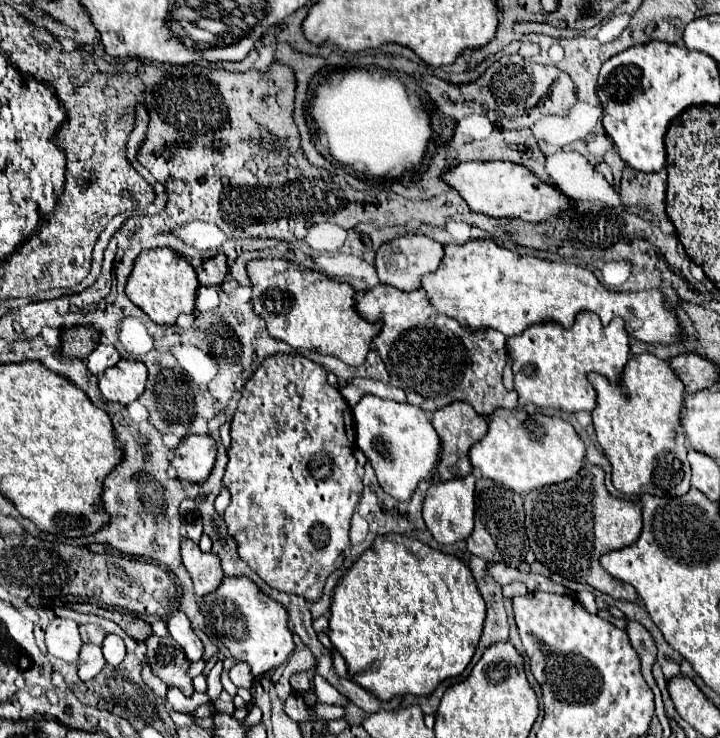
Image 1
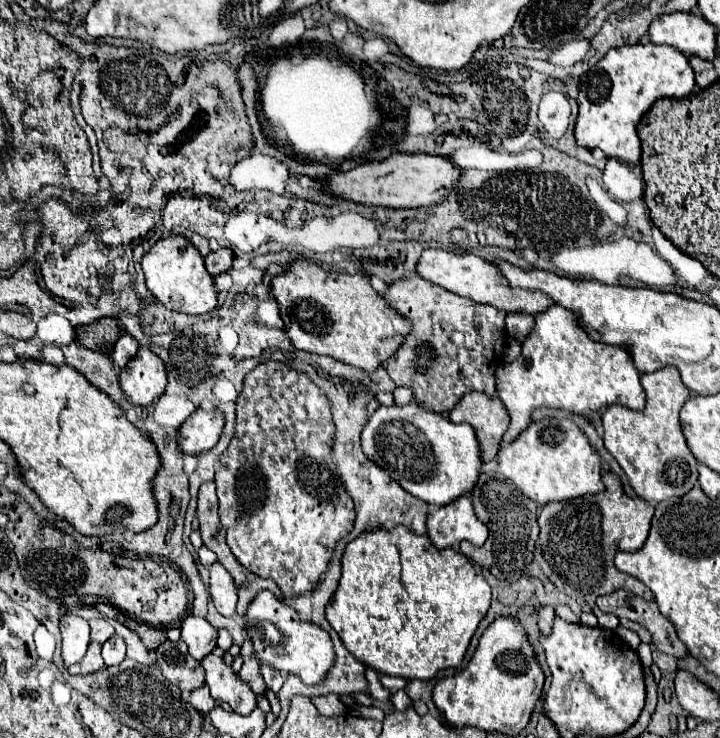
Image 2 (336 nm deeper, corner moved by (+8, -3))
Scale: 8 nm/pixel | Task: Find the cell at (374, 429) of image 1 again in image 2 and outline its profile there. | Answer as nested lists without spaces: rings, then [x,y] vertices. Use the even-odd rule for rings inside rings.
[[[418,404],[380,406],[362,430],[362,446],[368,458],[398,480],[406,492],[434,506],[444,506],[470,494],[484,464],[476,432],[470,424],[454,424]]]

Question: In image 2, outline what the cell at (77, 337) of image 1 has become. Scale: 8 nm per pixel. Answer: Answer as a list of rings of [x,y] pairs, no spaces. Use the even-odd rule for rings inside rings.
[[[102,318],[94,324],[76,328],[76,340],[80,344],[84,344],[86,348],[104,352],[104,354],[112,352],[116,338],[120,338],[120,326],[116,318]]]

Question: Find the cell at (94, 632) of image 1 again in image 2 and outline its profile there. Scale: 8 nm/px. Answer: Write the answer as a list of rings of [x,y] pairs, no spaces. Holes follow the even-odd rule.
[[[104,618],[90,620],[90,628],[92,628],[92,642],[98,642],[98,644],[104,644],[114,634],[114,626]]]

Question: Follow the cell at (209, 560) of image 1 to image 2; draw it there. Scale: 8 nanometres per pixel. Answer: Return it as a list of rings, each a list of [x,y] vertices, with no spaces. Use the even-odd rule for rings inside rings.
[[[214,562],[210,568],[210,596],[212,602],[216,606],[216,610],[222,616],[234,616],[236,614],[236,602],[238,602],[238,594],[236,594],[236,584],[232,580],[232,576],[228,574],[228,570],[220,564]]]

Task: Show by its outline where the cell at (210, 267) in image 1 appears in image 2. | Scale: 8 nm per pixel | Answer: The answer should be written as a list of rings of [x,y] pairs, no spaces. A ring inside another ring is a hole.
[[[220,248],[206,256],[206,268],[212,276],[218,276],[232,268],[232,260],[234,260],[234,252],[230,248]]]

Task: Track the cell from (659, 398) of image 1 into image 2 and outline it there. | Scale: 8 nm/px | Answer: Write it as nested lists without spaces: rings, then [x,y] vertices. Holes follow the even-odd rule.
[[[672,366],[644,374],[642,386],[646,390],[646,408],[642,412],[620,404],[612,404],[602,412],[604,446],[618,460],[636,494],[650,504],[658,504],[668,498],[684,496],[698,482],[698,460],[686,444],[678,418],[690,390]]]

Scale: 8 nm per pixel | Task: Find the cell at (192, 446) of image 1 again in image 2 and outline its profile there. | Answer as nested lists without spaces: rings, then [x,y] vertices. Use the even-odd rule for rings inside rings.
[[[196,408],[196,412],[178,430],[180,448],[186,454],[194,454],[194,456],[212,450],[220,438],[224,424],[226,424],[226,420],[220,410]]]

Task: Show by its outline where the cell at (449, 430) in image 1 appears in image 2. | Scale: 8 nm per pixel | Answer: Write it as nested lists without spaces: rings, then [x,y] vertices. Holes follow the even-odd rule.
[[[468,392],[448,414],[452,422],[468,422],[478,436],[482,458],[484,462],[492,460],[498,454],[500,442],[504,432],[508,430],[508,410],[504,410],[504,404],[500,398]]]

